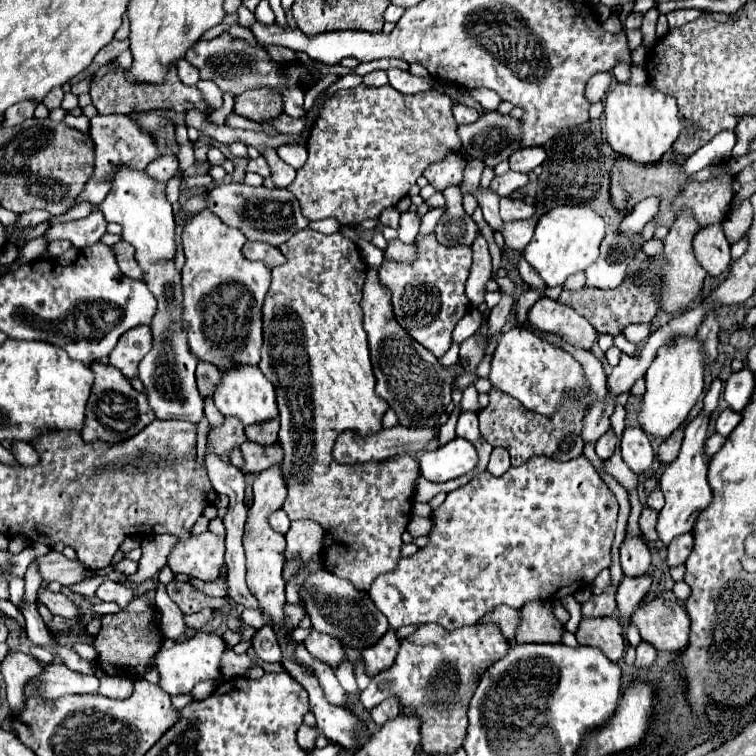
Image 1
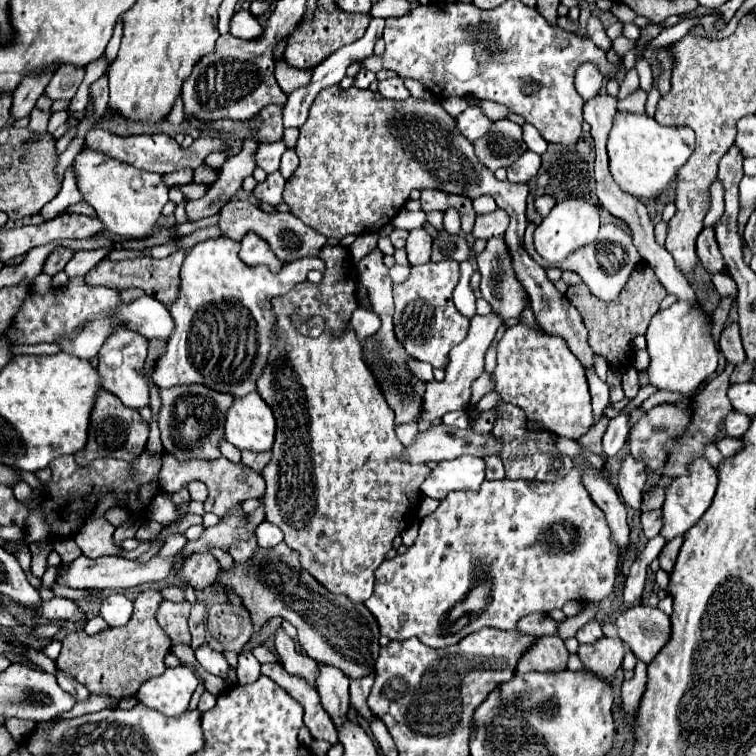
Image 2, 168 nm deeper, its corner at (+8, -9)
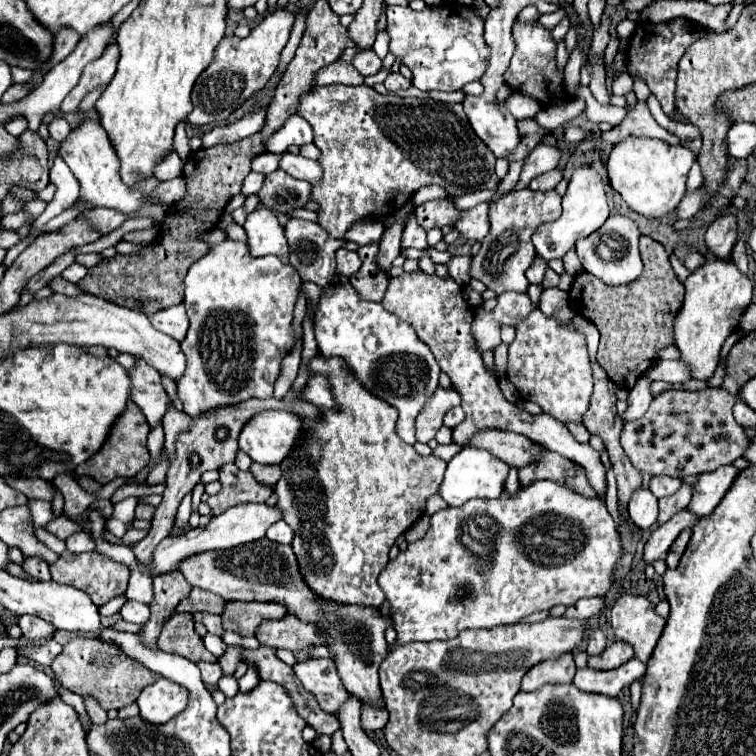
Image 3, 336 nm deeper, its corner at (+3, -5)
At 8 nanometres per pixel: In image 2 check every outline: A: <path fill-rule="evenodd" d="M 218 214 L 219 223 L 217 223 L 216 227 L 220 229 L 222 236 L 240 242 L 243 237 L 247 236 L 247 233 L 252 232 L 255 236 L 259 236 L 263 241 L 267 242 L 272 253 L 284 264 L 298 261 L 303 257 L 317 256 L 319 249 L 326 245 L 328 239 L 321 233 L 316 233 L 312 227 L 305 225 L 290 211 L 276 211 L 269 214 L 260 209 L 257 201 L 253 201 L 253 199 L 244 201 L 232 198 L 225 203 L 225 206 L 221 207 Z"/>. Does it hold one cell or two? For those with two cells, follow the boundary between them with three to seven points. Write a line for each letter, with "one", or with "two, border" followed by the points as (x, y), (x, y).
A: one

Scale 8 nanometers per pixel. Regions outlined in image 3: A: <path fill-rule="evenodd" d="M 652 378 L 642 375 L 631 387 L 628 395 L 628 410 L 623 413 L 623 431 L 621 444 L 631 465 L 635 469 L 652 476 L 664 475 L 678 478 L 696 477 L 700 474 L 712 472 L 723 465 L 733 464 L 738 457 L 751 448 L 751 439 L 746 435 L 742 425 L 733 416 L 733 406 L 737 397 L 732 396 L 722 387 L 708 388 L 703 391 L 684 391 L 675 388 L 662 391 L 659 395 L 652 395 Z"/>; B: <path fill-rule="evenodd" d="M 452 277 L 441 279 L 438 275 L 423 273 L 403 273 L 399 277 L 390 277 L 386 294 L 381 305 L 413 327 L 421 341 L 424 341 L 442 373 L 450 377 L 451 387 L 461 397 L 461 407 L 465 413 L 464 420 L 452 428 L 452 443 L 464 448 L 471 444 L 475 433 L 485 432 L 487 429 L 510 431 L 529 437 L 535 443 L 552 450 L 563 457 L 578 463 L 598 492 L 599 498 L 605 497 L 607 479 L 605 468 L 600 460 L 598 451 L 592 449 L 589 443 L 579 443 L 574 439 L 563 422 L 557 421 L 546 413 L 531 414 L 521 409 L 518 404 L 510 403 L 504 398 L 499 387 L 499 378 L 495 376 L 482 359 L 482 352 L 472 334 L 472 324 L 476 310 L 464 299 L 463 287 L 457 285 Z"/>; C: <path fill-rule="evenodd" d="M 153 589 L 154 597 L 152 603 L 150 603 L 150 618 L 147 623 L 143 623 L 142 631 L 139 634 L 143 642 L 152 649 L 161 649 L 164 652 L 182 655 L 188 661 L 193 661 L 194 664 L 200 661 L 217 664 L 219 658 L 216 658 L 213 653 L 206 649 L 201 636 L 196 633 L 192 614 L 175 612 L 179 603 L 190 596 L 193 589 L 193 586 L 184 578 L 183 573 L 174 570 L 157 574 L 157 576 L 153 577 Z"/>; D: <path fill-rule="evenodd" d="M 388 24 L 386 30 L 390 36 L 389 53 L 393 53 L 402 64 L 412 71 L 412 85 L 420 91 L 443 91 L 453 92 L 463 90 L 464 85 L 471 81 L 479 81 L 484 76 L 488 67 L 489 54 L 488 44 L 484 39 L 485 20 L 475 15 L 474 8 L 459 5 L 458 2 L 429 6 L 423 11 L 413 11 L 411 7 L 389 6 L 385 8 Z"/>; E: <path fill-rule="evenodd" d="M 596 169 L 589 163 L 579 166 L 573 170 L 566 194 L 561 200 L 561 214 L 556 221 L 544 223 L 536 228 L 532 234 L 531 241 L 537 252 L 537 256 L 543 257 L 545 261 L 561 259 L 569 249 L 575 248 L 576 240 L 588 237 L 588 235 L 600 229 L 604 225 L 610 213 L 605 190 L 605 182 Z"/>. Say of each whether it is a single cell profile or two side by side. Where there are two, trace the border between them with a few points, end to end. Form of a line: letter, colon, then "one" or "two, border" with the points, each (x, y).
A: two, border (655, 396), (640, 416), (625, 422)
B: one
C: two, border (174, 611), (161, 626), (155, 640), (156, 648)
D: one
E: one

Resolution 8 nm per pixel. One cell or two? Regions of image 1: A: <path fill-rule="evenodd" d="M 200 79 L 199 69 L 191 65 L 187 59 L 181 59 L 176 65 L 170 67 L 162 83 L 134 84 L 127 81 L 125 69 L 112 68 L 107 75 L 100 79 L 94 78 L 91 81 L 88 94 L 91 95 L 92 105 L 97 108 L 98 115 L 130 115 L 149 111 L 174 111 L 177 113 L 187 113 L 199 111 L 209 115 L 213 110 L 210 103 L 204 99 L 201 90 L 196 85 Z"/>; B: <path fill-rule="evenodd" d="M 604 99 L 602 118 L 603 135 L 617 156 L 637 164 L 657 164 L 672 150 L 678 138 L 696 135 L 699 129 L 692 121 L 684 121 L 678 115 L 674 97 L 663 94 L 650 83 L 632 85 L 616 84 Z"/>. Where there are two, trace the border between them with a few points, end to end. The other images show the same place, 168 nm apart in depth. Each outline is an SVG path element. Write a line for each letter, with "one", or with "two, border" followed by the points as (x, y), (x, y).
A: two, border (176, 65), (178, 77), (187, 85), (195, 86)
B: one

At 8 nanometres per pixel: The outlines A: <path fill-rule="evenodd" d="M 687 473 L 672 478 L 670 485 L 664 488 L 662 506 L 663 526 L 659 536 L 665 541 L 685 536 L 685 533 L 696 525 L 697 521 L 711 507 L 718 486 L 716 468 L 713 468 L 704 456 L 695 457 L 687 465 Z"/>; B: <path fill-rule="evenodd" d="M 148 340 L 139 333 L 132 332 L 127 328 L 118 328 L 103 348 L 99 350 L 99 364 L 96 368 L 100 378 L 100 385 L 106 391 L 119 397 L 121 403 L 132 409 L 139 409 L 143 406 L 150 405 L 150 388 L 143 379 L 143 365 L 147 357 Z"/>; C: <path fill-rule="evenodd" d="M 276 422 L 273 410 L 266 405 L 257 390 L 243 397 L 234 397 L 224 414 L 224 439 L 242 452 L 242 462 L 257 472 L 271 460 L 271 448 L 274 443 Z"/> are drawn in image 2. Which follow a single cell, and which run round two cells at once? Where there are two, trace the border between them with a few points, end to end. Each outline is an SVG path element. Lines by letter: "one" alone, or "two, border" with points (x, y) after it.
A: one
B: one
C: two, border (241, 451), (243, 449), (269, 451)

